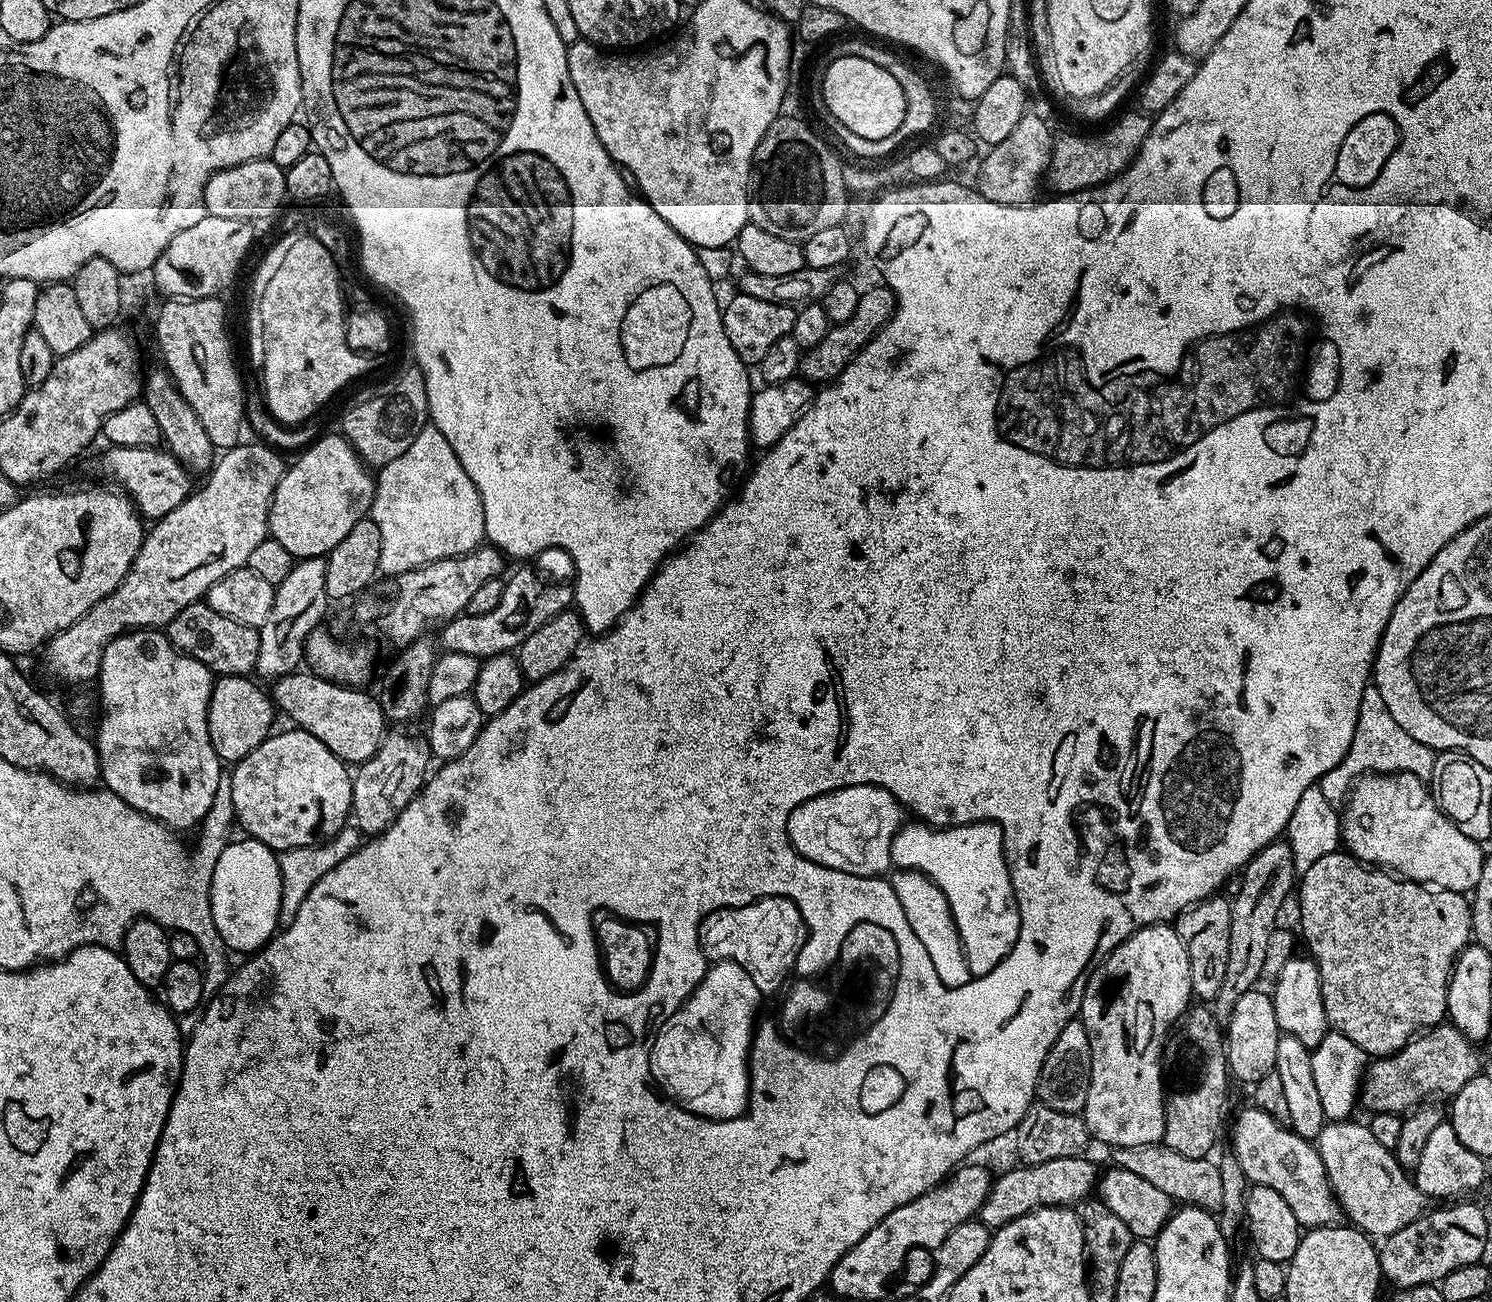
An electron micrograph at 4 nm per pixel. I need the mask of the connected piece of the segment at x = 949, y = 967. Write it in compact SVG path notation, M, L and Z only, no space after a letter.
M915 870L893 871L890 883L894 894L898 894L902 911L906 913L906 922L910 922L910 930L914 930L914 934L918 934L918 942L926 946L926 954L930 962L934 962L934 974L940 981L947 988L957 988L973 979L972 971L964 960L964 946L960 943L960 932L956 929L952 911L946 902L946 894L938 890L929 876Z

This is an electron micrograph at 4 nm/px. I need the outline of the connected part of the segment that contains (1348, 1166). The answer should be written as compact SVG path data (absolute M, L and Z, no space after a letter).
M1351 1119L1325 1123L1314 1143L1320 1150L1322 1166L1326 1166L1341 1213L1369 1236L1387 1238L1424 1215L1426 1197L1418 1190L1415 1179L1398 1163L1395 1151L1377 1142L1367 1123L1352 1123Z

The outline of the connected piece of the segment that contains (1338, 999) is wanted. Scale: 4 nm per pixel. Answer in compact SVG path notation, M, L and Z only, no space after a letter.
M1344 850L1319 858L1314 866L1299 877L1298 896L1299 892L1300 930L1298 929L1298 932L1300 936L1301 934L1304 935L1304 940L1308 943L1309 950L1312 951L1309 952L1311 959L1315 960L1318 966L1326 1018L1335 1031L1340 1032L1346 1038L1350 1038L1350 1042L1354 1042L1354 1046L1361 1048L1365 1057L1379 1058L1394 1054L1398 1050L1402 1050L1402 1046L1406 1046L1413 1036L1437 1027L1447 1017L1446 998L1448 997L1448 980L1452 976L1452 967L1456 965L1456 959L1460 956L1461 950L1468 947L1472 940L1472 906L1465 893L1433 890L1431 887L1418 884L1414 880L1397 878L1375 866L1361 864L1355 856Z

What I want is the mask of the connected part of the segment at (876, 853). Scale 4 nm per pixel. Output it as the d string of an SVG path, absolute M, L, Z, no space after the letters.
M855 784L824 792L798 805L788 819L788 840L796 847L798 855L815 864L855 876L883 877L892 868L890 846L894 834L902 826L903 816L906 816L905 809L896 801L894 794L873 784Z

